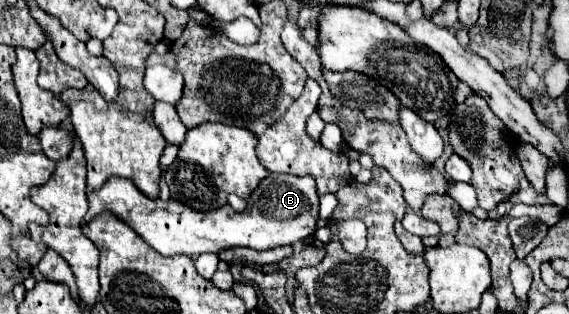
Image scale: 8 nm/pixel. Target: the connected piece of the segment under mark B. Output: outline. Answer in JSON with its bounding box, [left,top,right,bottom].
[86,174,320,256]

